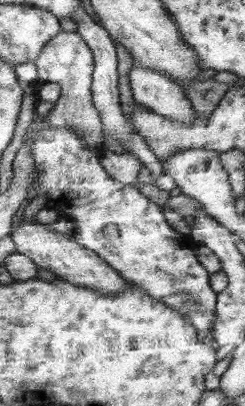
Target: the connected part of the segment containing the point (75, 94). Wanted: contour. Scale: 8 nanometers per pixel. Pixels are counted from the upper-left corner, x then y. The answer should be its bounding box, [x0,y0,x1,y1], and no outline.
[35,31,105,152]

